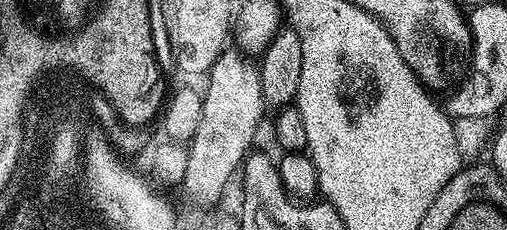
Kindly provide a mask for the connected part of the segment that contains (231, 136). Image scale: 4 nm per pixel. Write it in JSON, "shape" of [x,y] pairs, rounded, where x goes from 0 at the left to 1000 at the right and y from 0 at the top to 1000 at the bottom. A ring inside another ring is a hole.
{"shape":[[[464,222],[438,230],[406,317],[412,365],[410,387],[398,400],[398,513],[391,513],[391,565],[383,565],[369,630],[371,700],[363,713],[359,800],[363,783],[365,843],[389,870],[396,909],[416,909],[436,883],[432,870],[442,835],[442,800],[454,796],[458,761],[464,748],[467,761],[479,717],[481,683],[499,639],[497,604],[513,557],[513,517],[525,487],[511,291],[495,278],[489,265],[495,257],[479,222]]]}

